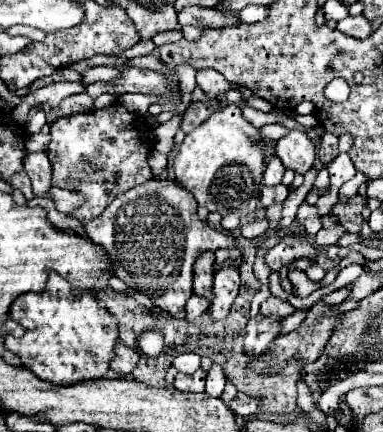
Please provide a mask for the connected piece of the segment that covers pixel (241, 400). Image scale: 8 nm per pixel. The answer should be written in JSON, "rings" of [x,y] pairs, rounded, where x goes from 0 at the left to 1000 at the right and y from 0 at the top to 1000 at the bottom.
{"rings":[[[619,912],[598,935],[598,949],[614,958],[614,963],[661,963],[661,958],[671,958],[676,949],[676,935],[671,935],[671,926],[661,926],[661,921],[650,921],[650,917],[640,917],[640,912]]]}

